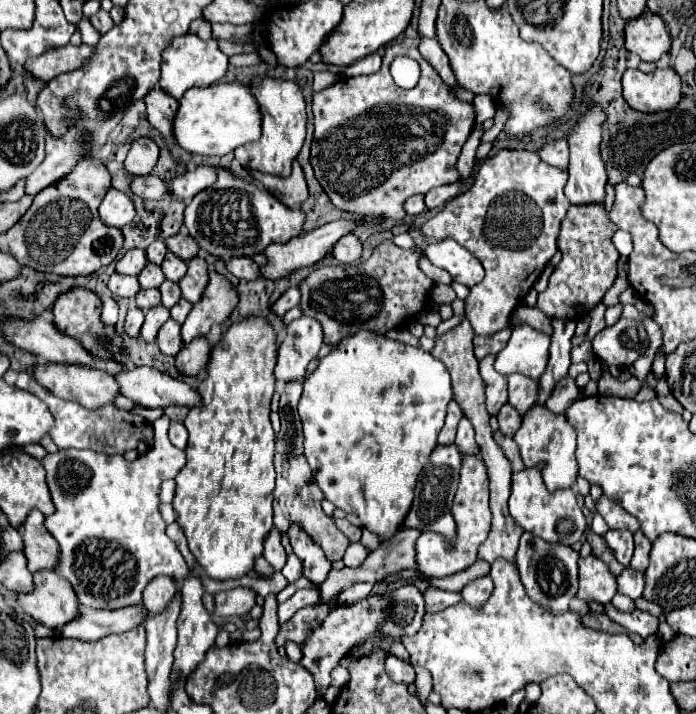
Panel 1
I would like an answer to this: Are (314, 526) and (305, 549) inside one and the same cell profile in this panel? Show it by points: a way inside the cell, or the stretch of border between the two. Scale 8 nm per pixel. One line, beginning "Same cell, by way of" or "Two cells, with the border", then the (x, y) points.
Two cells, with the border (288, 533), (290, 523), (300, 523), (305, 532), (316, 543), (321, 545), (327, 560), (332, 563)

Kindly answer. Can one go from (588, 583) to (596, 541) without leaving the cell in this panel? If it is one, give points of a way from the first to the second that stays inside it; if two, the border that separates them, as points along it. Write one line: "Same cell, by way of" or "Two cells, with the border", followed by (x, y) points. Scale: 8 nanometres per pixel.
Two cells, with the border (593, 553), (599, 560), (607, 564), (616, 577)

